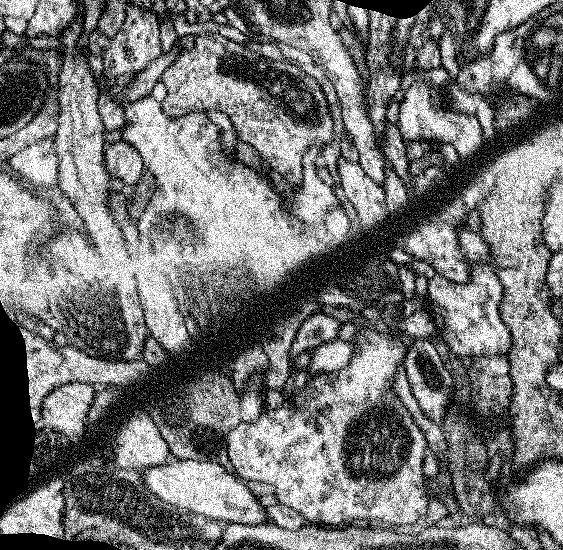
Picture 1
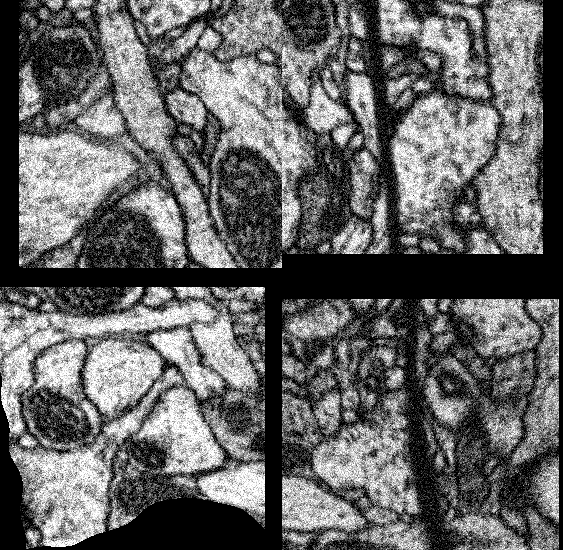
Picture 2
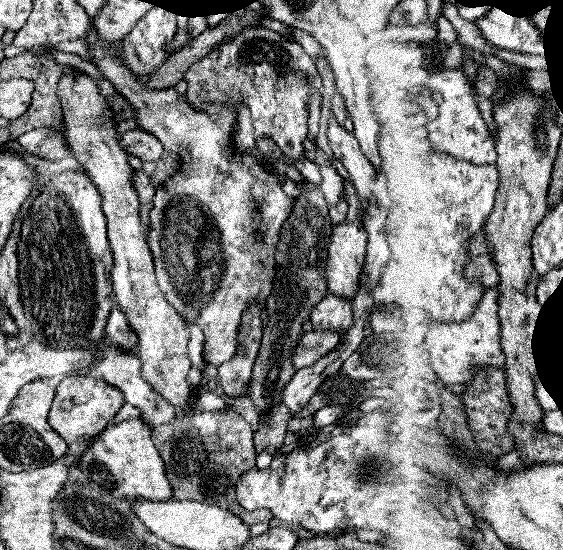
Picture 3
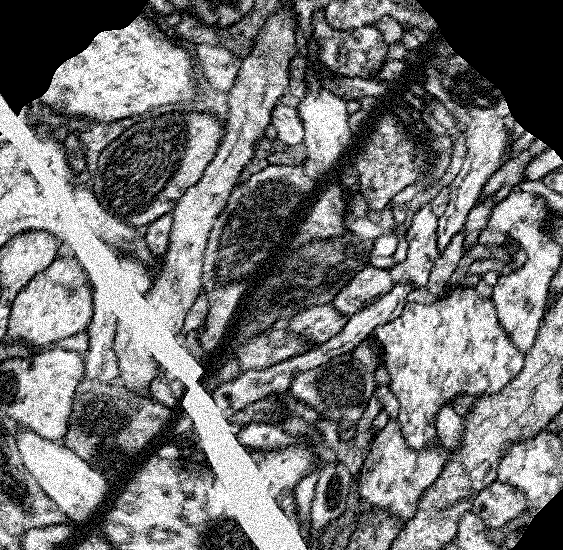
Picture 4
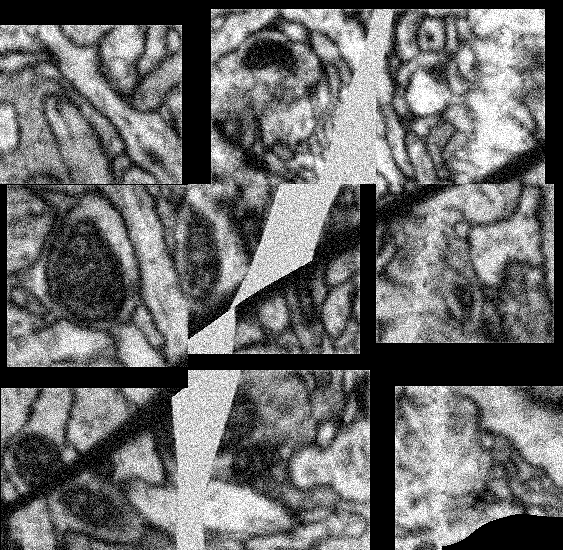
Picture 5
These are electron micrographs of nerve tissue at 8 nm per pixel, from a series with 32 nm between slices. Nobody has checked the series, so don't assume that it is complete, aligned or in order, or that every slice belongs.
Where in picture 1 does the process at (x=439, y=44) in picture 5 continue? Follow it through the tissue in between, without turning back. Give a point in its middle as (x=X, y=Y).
(x=429, y=57)

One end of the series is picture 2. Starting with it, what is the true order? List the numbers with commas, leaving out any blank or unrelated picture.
2, 1, 4, 3, 5

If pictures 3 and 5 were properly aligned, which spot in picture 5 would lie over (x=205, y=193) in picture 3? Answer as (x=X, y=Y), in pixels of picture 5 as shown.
(x=196, y=193)

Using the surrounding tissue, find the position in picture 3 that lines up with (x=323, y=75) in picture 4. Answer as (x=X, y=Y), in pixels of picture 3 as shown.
(x=139, y=82)

